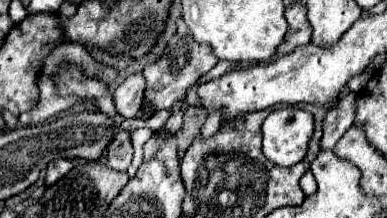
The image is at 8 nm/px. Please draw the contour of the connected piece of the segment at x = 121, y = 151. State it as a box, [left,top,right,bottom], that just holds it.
[108,130,133,171]

